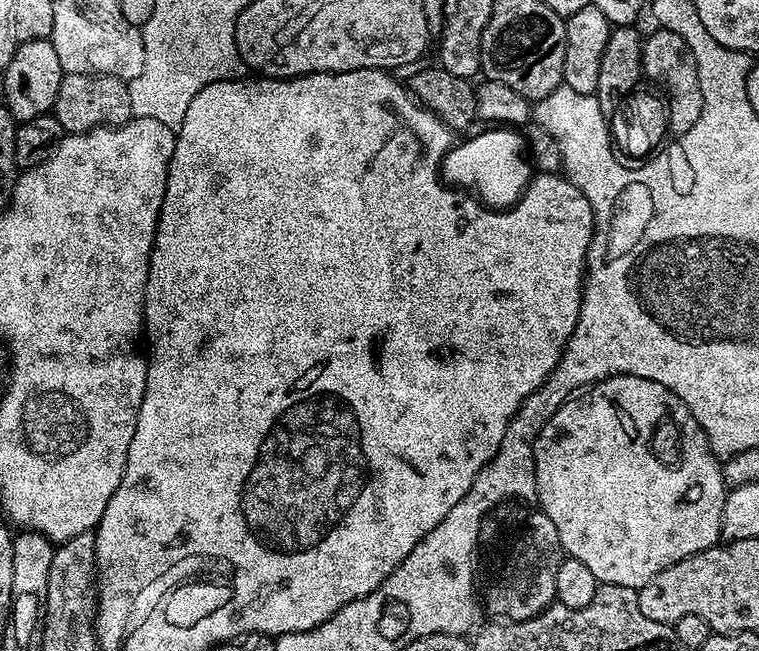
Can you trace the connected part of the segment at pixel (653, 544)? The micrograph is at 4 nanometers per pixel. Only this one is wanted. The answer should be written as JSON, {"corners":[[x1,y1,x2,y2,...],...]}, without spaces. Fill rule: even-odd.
{"corners":[[611,376,585,387,583,391,558,406,554,414,542,426,534,441,534,470,536,471,536,500,539,511,554,522,558,529,560,546,571,559,583,562,594,574,600,584,626,586,639,590,643,584,650,582,662,570,690,558,707,548,714,548,722,540,722,514,724,513,724,497,726,485,724,483,724,469,721,461,712,453,710,442,698,426,698,422,686,410,686,406,666,386,654,382,650,378,637,376]]}

